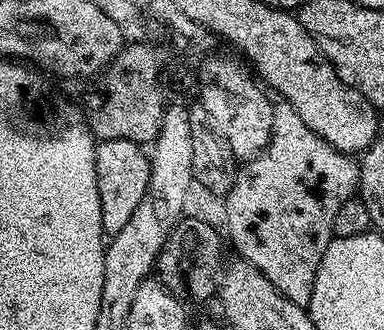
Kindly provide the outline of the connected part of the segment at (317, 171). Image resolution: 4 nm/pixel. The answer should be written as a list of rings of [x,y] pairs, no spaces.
[[[280,101],[273,109],[271,139],[264,150],[248,158],[235,171],[233,188],[225,196],[227,202],[226,237],[235,245],[242,261],[253,264],[293,304],[306,308],[309,296],[313,296],[313,280],[317,276],[317,264],[325,256],[325,248],[333,237],[333,220],[337,208],[345,200],[356,197],[359,188],[359,162],[350,154],[333,148],[309,124],[297,116],[289,103]]]

